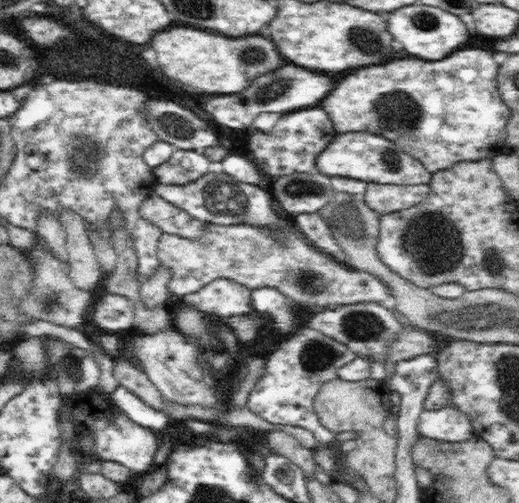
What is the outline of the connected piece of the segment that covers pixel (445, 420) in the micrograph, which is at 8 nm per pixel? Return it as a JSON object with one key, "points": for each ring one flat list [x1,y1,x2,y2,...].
{"points":[[452,407,426,409,418,418,418,432,424,437,445,443,473,439,473,428,465,414]]}

